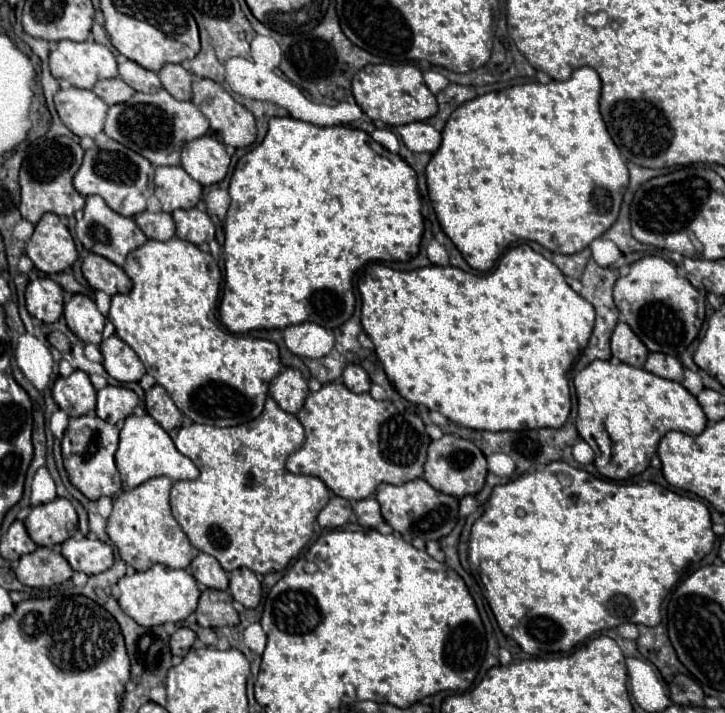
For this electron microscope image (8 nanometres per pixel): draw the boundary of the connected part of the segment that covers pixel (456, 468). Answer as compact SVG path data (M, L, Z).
M444 435L438 441L432 441L428 447L428 461L424 467L424 479L440 493L448 493L452 497L476 495L486 479L486 457L484 453L468 439Z

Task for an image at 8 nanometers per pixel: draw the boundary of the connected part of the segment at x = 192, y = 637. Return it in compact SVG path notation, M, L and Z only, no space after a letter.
M180 627L180 629L170 637L170 649L172 649L174 655L184 657L184 655L190 651L190 647L194 645L194 641L196 641L196 633L194 633L192 629L188 629L188 627Z

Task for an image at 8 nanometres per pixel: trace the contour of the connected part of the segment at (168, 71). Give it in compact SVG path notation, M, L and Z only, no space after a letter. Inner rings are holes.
M166 63L158 73L164 89L178 101L190 101L192 97L192 73L186 71L182 65Z

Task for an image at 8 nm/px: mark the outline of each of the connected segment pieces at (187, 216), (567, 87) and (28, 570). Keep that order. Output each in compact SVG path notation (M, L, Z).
M192 207L192 209L176 209L172 215L176 221L176 235L180 239L190 241L194 245L208 243L214 239L214 223L206 211Z
M580 67L568 81L506 87L466 101L452 113L442 131L440 149L426 165L426 179L444 233L472 269L490 271L506 247L520 239L536 241L552 253L572 255L612 227L628 187L628 167L604 125L598 101L598 73L592 67Z
M38 547L34 553L20 557L16 577L28 587L50 587L70 579L74 569L70 563L50 547Z

